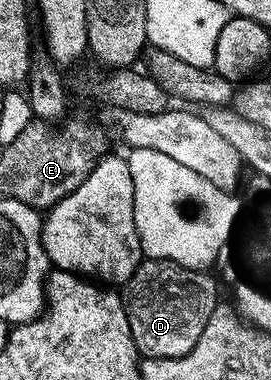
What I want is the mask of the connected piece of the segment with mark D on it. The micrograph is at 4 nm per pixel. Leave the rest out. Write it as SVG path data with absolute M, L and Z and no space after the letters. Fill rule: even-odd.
M144 258L139 268L133 273L133 277L127 279L121 294L131 336L135 342L135 350L140 356L149 359L172 359L189 353L189 349L197 345L197 337L201 337L205 329L205 321L209 321L209 317L217 306L215 283L207 276L207 273L182 267L167 259Z

